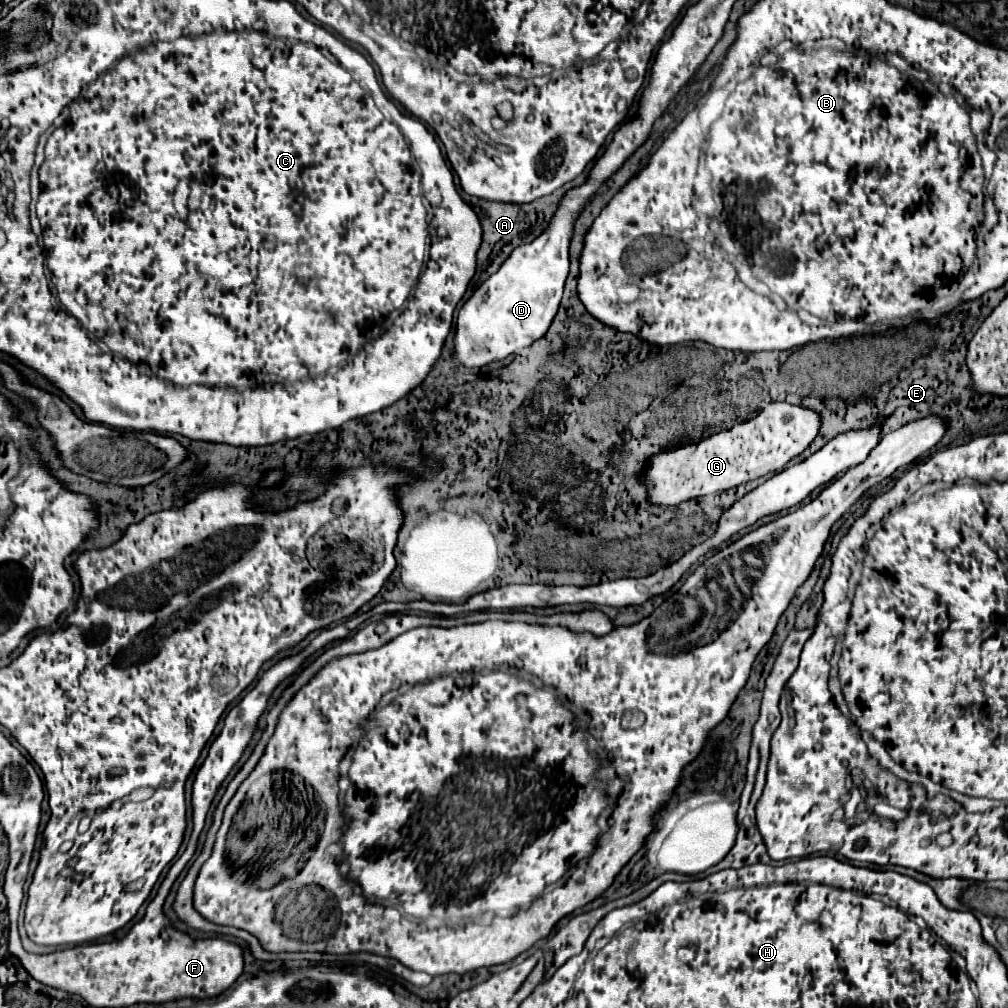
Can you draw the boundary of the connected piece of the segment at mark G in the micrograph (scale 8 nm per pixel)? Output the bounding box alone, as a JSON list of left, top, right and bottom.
[636,402,822,506]

